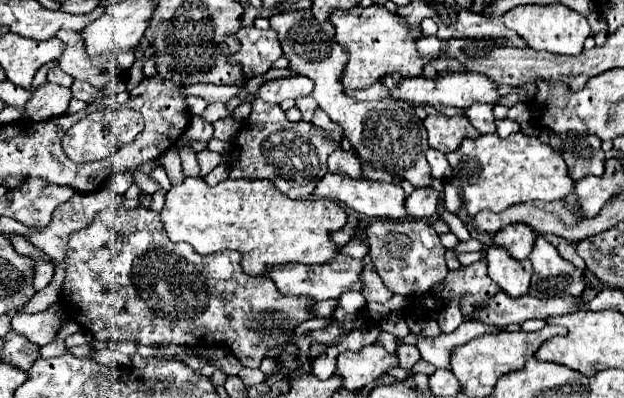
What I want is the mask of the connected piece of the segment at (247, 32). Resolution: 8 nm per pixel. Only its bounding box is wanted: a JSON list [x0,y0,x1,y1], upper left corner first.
[229,27,283,79]

